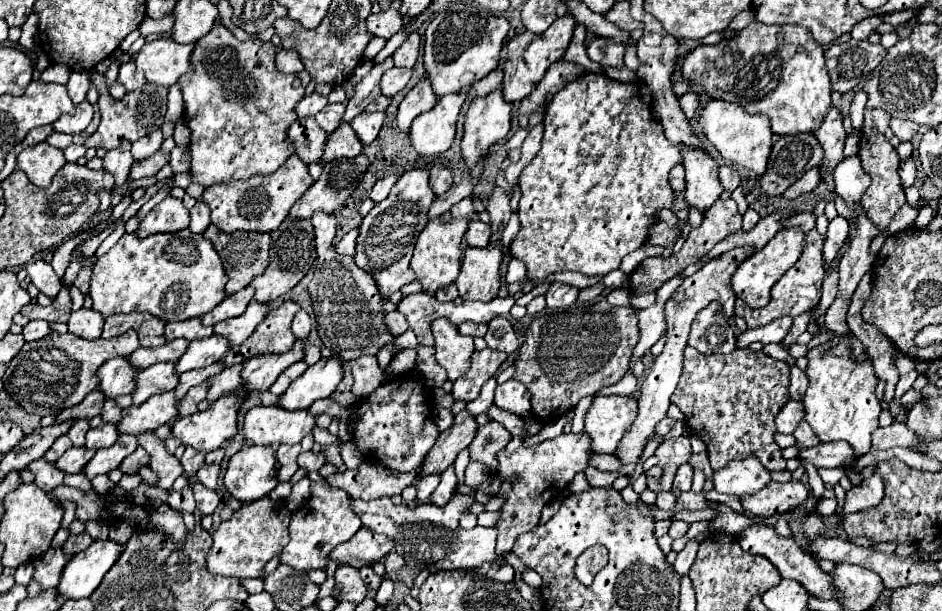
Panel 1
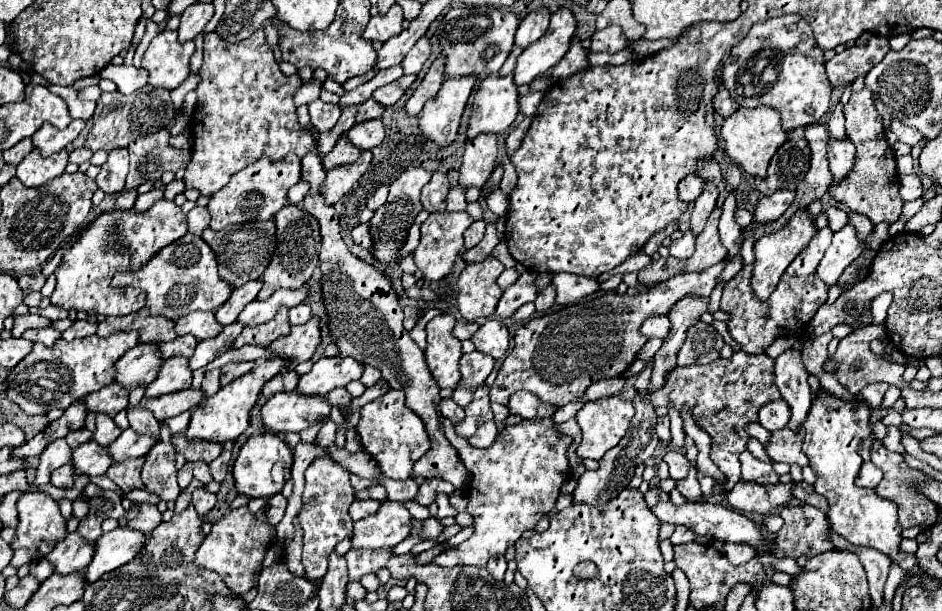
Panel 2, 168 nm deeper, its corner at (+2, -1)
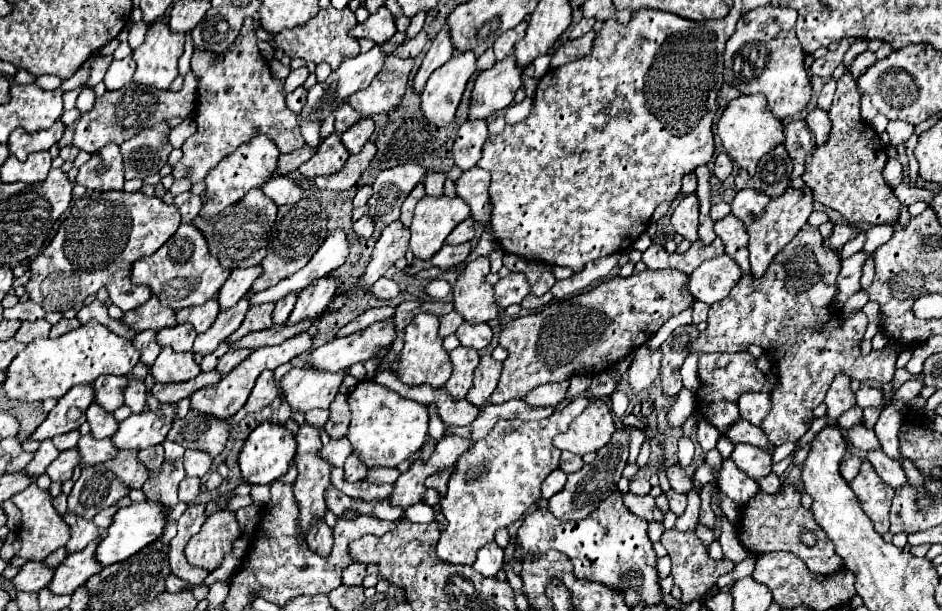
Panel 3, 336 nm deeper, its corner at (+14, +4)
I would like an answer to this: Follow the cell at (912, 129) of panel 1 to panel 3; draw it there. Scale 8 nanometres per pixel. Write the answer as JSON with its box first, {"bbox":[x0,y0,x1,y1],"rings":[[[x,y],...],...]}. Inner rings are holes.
{"bbox":[886,122,914,146],"rings":[[[888,122],[888,128],[886,128],[888,136],[890,136],[890,144],[892,146],[898,146],[898,144],[906,144],[906,140],[912,136],[914,132],[914,126],[908,124],[908,122]]]}

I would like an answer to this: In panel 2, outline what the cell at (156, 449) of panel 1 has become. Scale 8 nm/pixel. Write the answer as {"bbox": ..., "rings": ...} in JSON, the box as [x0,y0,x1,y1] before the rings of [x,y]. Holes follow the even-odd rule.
{"bbox":[128,407,160,439],"rings":[[[134,407],[128,411],[128,419],[130,419],[130,427],[138,435],[154,435],[156,439],[160,439],[160,423],[154,419],[154,415],[150,415],[148,409]]]}

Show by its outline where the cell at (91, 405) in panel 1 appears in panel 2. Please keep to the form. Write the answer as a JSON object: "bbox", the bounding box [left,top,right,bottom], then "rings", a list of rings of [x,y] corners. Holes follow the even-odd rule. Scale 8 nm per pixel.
{"bbox":[84,383,128,417],"rings":[[[110,383],[110,385],[102,387],[100,391],[90,393],[90,397],[84,397],[84,403],[86,403],[86,411],[106,413],[106,415],[114,417],[118,411],[126,409],[128,389],[124,389],[118,383]]]}

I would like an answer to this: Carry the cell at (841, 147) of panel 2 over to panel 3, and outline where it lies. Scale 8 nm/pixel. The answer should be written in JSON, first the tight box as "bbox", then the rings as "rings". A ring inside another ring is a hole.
{"bbox":[806,108,830,144],"rings":[[[814,108],[808,118],[806,118],[806,124],[810,126],[810,130],[814,132],[816,136],[816,144],[824,144],[828,140],[828,134],[830,134],[830,120],[828,120],[828,112],[820,110],[820,108]]]}

